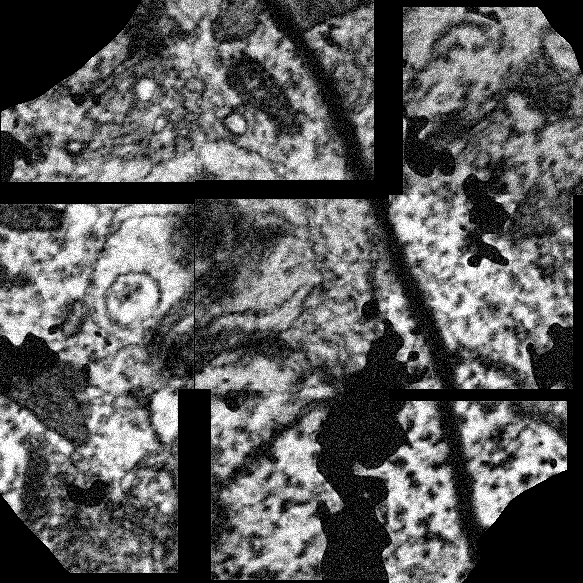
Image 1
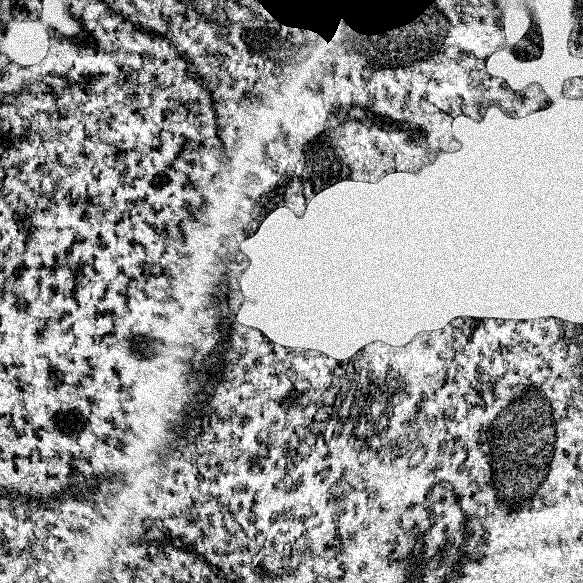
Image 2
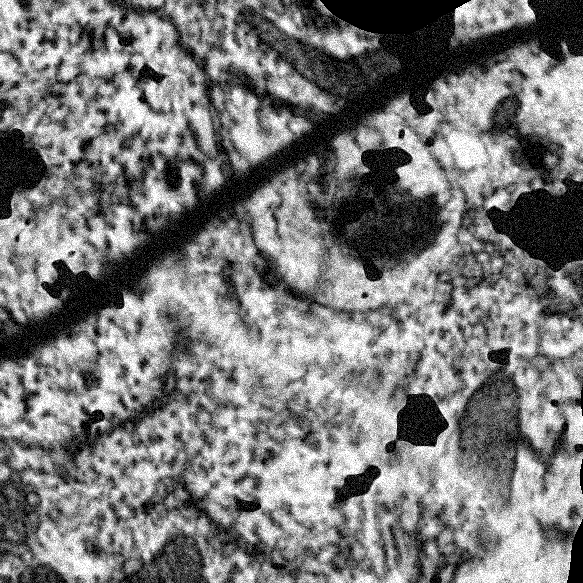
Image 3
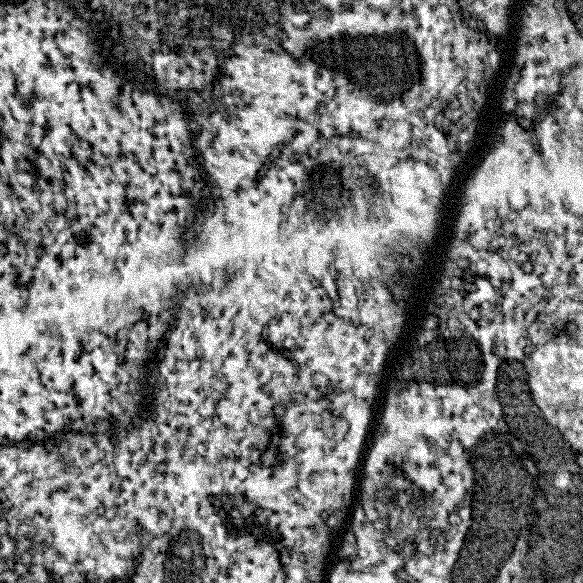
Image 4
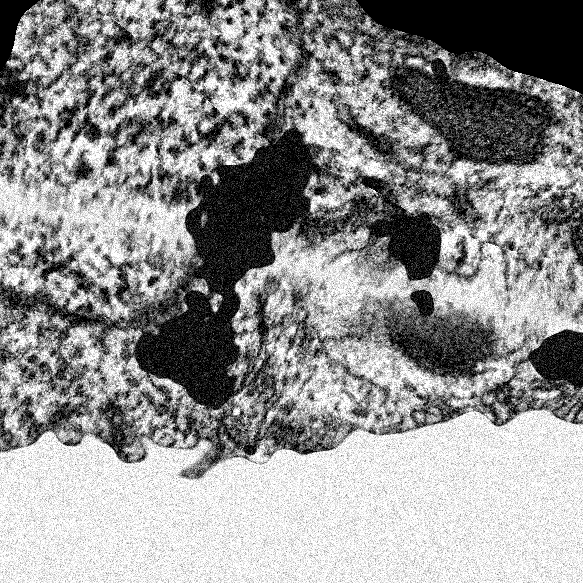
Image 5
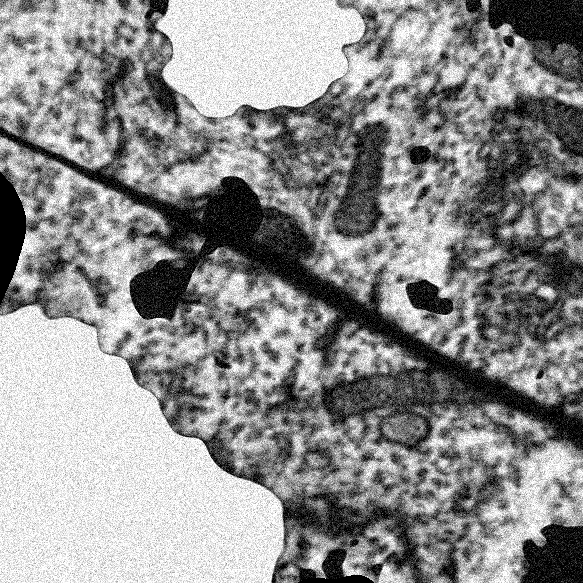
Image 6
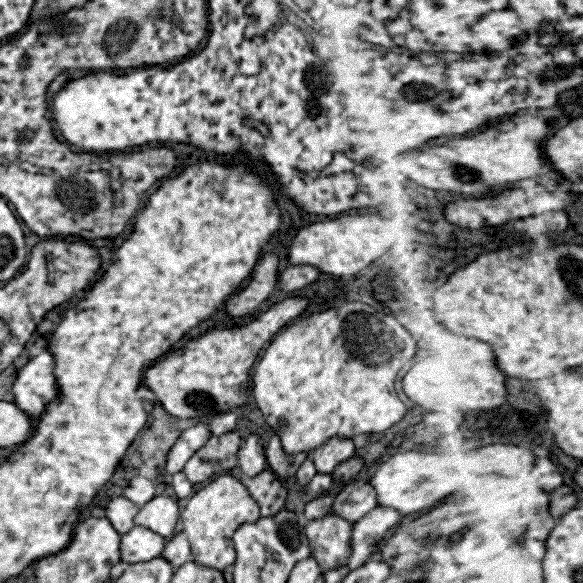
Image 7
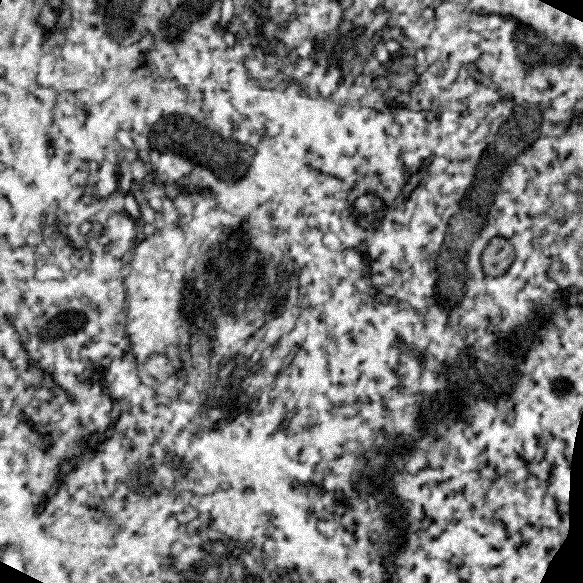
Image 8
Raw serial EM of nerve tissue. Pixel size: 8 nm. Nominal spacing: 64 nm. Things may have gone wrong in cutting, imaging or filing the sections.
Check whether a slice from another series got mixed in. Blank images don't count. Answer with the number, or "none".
7

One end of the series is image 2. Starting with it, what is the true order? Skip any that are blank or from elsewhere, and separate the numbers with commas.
2, 3, 5, 1, 4, 8, 6

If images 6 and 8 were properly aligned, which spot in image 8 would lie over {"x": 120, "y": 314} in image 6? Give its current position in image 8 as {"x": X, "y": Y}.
{"x": 271, "y": 478}

